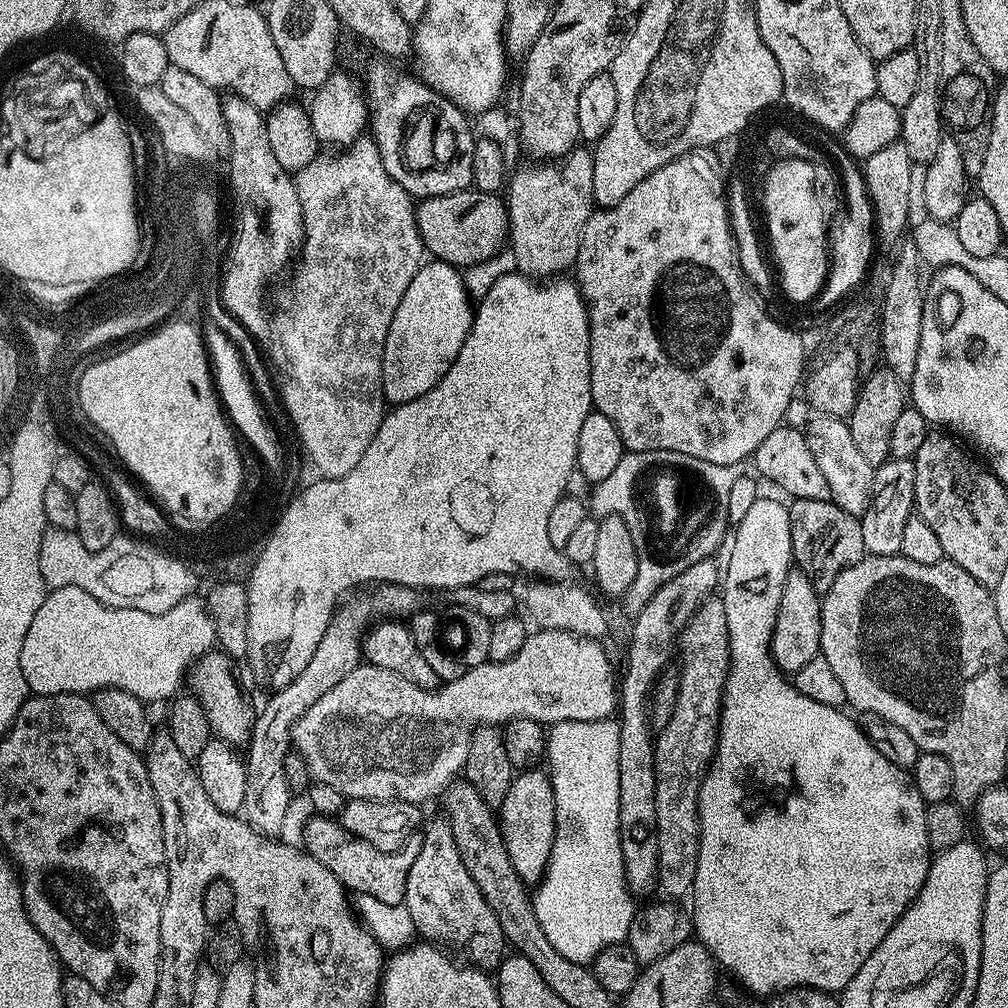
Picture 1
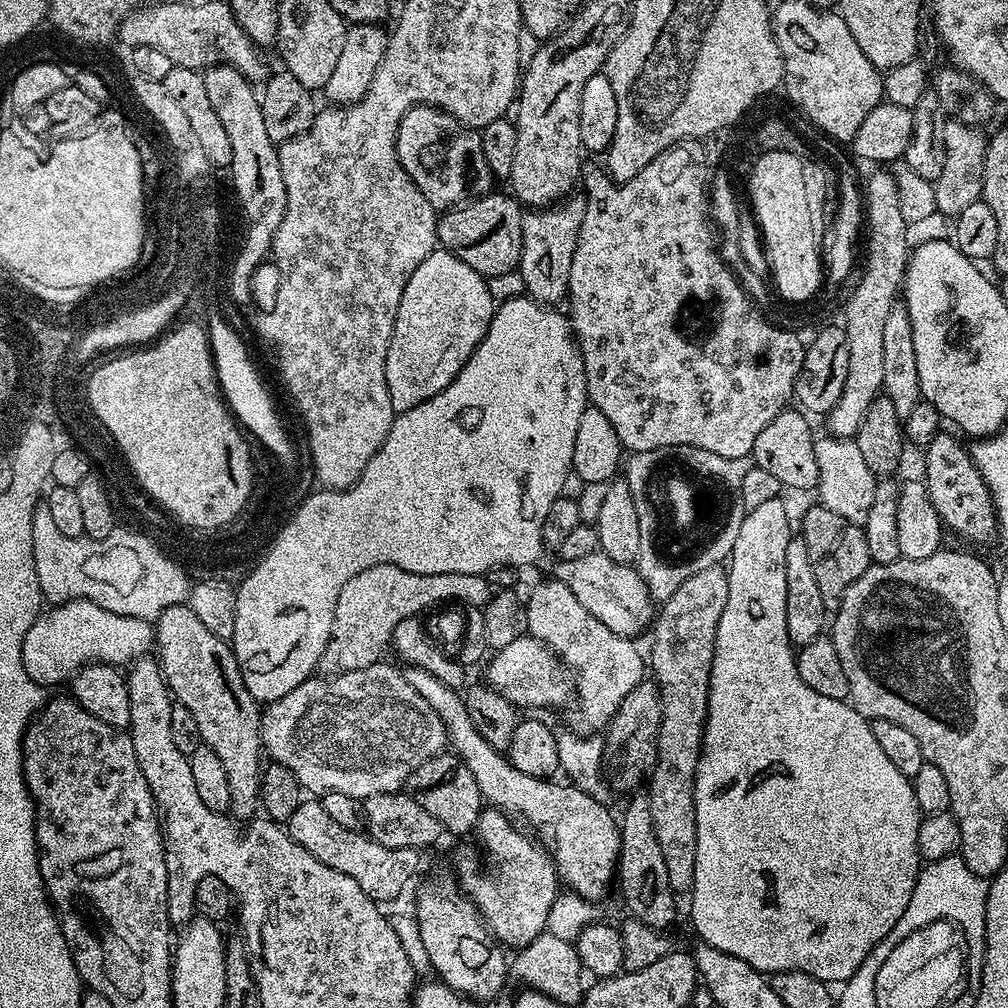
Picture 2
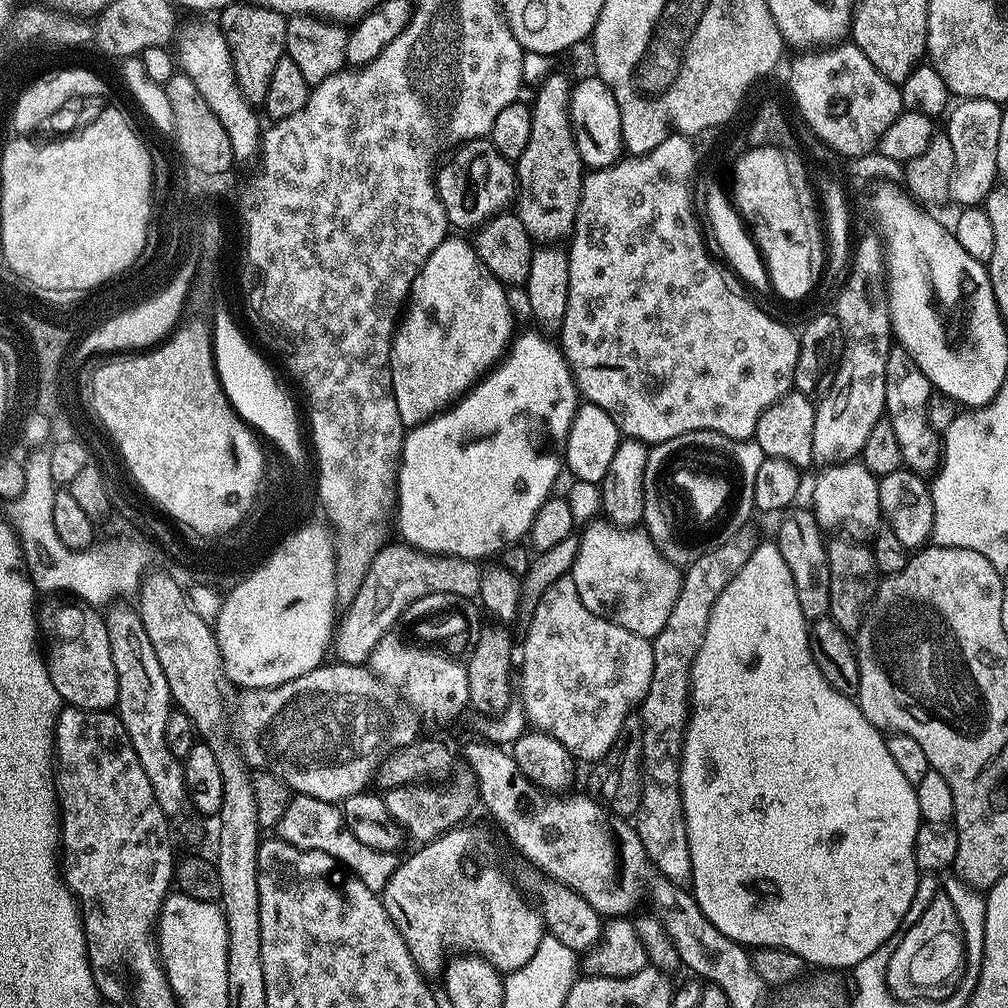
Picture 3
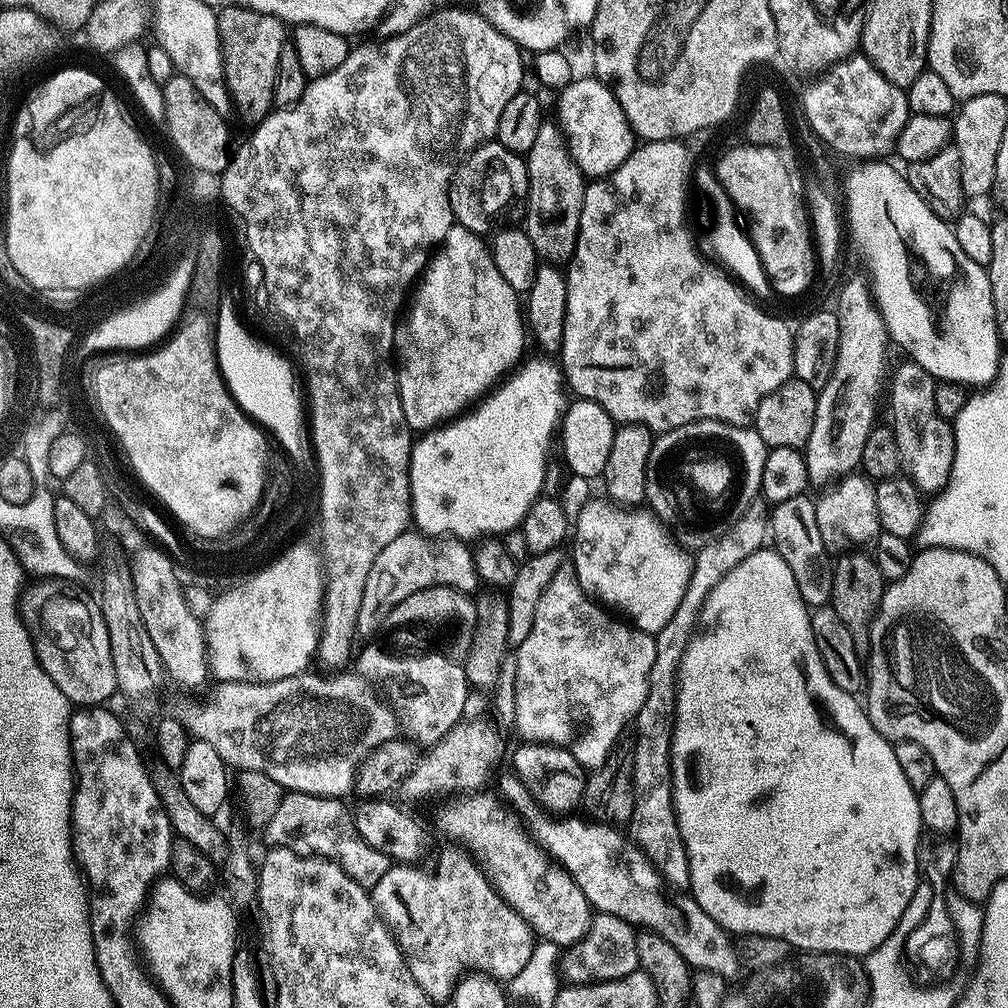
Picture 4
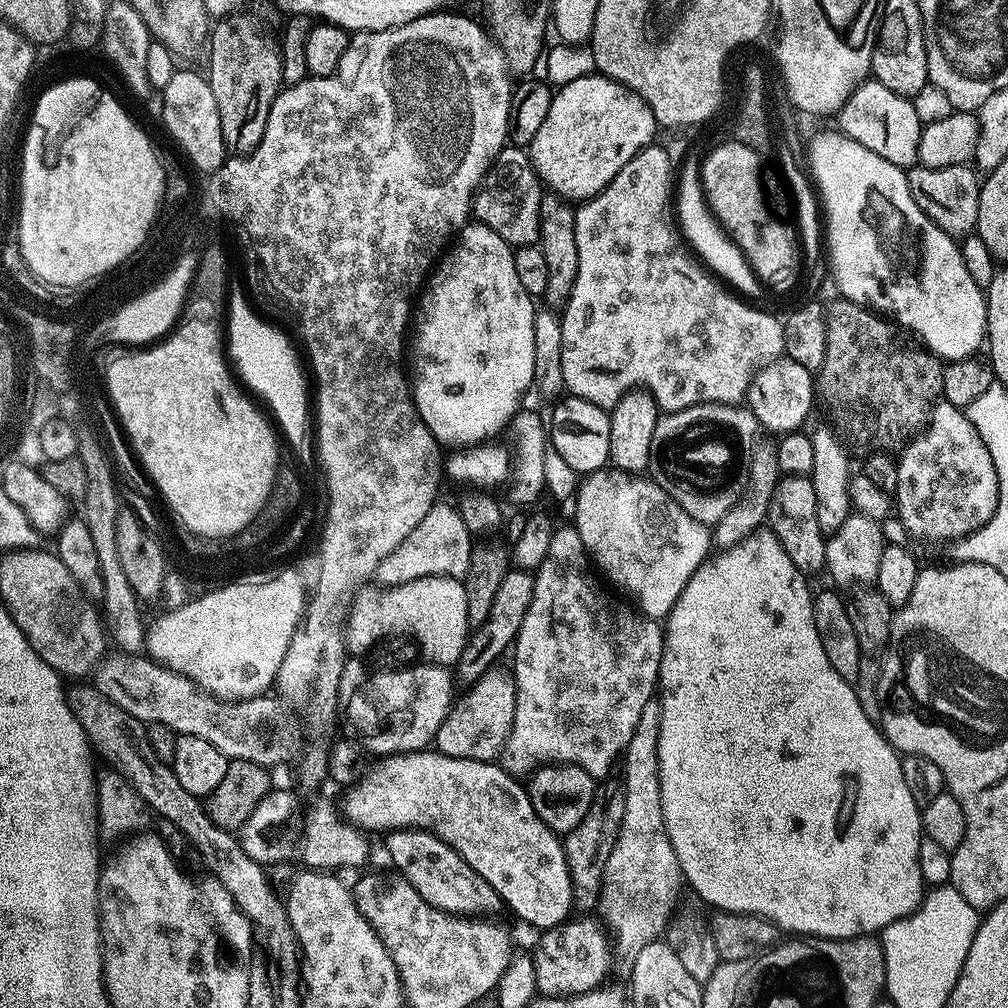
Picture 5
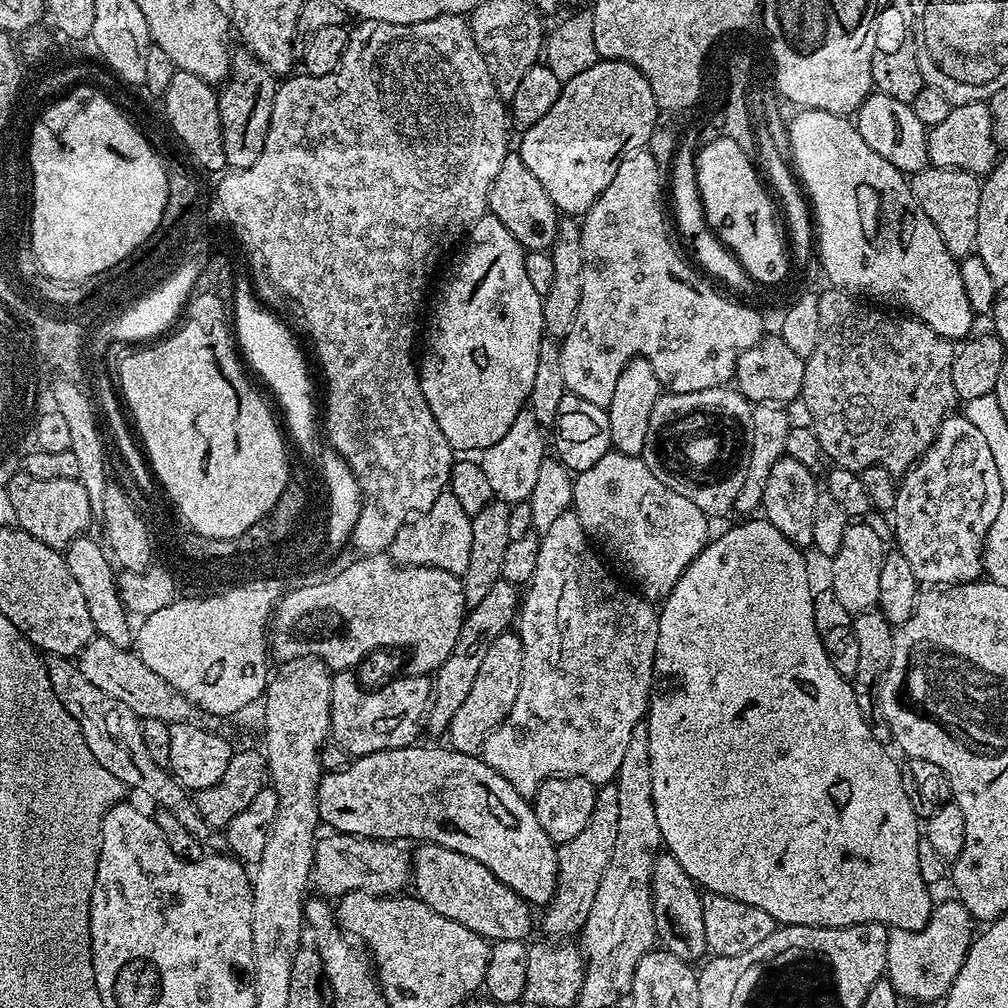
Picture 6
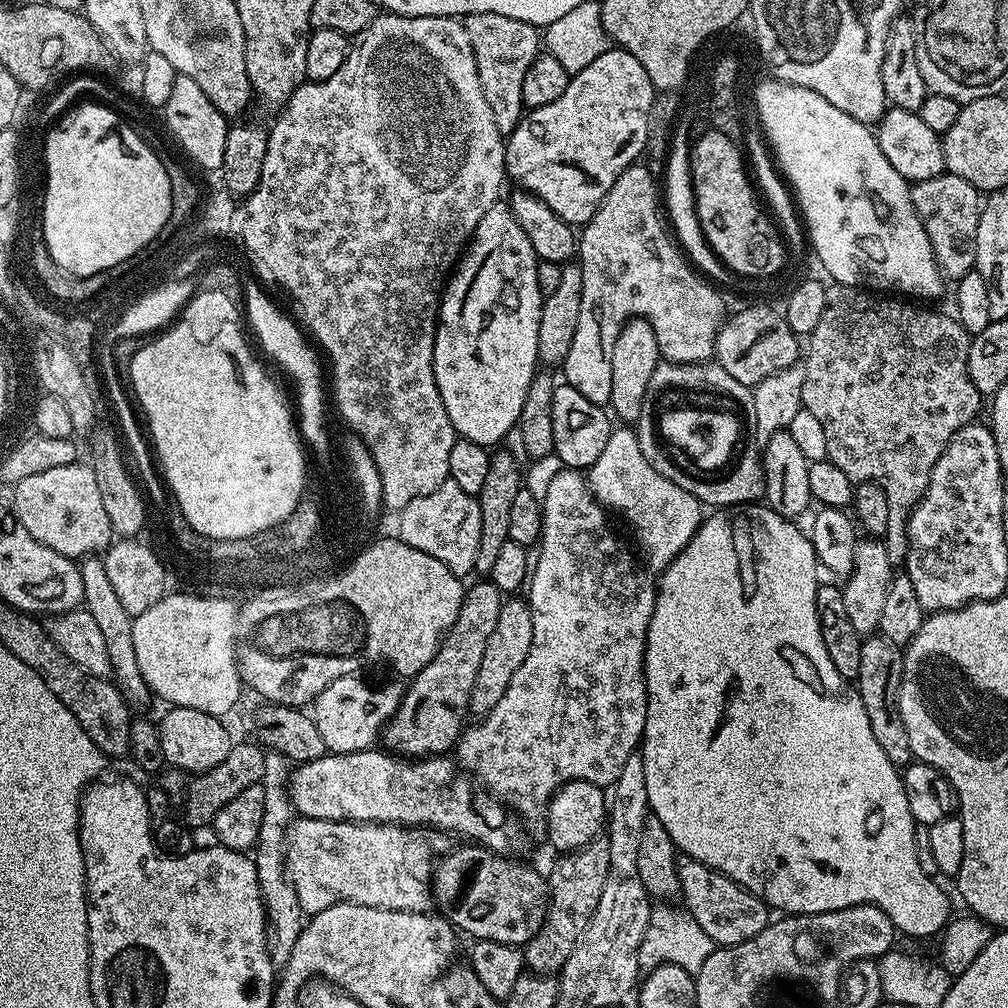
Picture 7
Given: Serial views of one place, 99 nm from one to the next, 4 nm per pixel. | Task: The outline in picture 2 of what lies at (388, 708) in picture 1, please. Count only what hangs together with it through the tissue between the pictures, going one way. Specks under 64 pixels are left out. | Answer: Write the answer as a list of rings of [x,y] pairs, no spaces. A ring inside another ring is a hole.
[[[523,636],[510,642],[510,646],[495,649],[493,656],[496,657],[492,661],[487,661],[487,683],[504,695],[511,704],[515,704],[517,709],[556,708],[573,695],[573,681],[560,657],[532,636]],[[381,662],[374,666],[366,666],[366,670],[354,670],[341,676],[316,679],[309,678],[294,690],[290,690],[290,694],[286,694],[281,700],[275,700],[274,703],[267,705],[260,717],[260,742],[267,759],[292,771],[294,778],[297,779],[305,793],[341,792],[347,796],[352,796],[357,802],[363,802],[366,797],[374,794],[398,792],[407,785],[410,774],[414,774],[414,770],[418,770],[418,766],[422,766],[430,758],[439,756],[445,751],[448,744],[448,732],[444,728],[442,718],[438,718],[434,706],[429,706],[426,698],[422,698],[422,694],[418,694],[418,690],[414,690],[414,686],[410,686],[410,682],[406,682],[404,673],[399,667],[396,669],[392,664]]]

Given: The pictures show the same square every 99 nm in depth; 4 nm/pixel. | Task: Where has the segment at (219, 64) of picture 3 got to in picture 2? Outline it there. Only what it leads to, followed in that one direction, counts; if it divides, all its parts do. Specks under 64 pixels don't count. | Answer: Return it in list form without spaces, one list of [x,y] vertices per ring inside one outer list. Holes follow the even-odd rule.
[[[217,66],[203,69],[203,73],[206,82],[206,95],[210,97],[210,103],[218,113],[218,119],[222,122],[226,135],[230,137],[230,150],[232,151],[231,191],[236,192],[239,188],[246,188],[256,194],[258,184],[270,182],[266,178],[260,180],[258,176],[282,176],[278,146],[270,138],[270,134],[266,134],[266,122],[262,119],[262,106],[257,89],[256,92],[252,89],[255,88],[253,81],[247,80],[237,68]]]

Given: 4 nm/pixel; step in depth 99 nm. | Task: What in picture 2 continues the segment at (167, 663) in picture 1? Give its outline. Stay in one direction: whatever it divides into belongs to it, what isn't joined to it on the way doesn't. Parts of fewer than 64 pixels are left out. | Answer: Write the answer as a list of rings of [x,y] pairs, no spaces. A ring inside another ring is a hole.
[[[68,600],[49,609],[41,611],[22,642],[22,666],[39,684],[51,686],[64,679],[65,683],[89,662],[128,666],[153,647],[154,628],[149,621],[119,616],[89,600]]]

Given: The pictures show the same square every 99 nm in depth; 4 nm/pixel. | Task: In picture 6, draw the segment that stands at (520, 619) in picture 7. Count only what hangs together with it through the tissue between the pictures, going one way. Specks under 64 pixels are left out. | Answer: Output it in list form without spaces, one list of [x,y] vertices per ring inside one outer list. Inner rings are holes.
[[[519,631],[503,632],[498,634],[498,638],[494,638],[494,642],[490,642],[490,650],[486,650],[482,666],[474,677],[474,686],[470,686],[470,694],[466,694],[462,706],[458,706],[454,718],[450,718],[446,739],[454,751],[479,753],[486,738],[490,738],[490,734],[495,732],[497,726],[510,714],[518,698],[518,690],[522,686],[523,657]]]

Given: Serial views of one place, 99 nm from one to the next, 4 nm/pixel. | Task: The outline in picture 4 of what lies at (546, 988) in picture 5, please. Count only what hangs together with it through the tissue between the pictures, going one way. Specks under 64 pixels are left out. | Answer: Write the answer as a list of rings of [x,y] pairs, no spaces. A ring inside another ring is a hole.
[[[596,912],[592,917],[592,927],[589,928],[588,933],[581,940],[577,941],[576,944],[567,945],[566,951],[559,957],[558,968],[562,973],[563,979],[569,985],[595,984],[601,980],[624,979],[625,976],[629,976],[630,973],[640,968],[638,946],[636,945],[637,935],[637,929],[633,925],[627,924],[622,918],[618,918],[614,914]]]

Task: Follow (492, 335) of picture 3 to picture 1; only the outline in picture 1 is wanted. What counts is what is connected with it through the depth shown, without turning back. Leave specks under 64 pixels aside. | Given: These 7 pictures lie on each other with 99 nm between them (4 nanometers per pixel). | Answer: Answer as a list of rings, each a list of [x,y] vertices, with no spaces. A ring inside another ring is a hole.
[[[435,258],[420,265],[418,274],[414,274],[414,282],[406,286],[406,294],[402,294],[402,302],[398,302],[398,310],[394,310],[394,322],[390,322],[386,346],[382,350],[382,386],[389,405],[414,402],[414,398],[422,398],[426,390],[434,390],[434,386],[442,382],[446,370],[450,370],[454,358],[458,358],[458,350],[462,350],[466,334],[470,334],[473,315],[474,304],[468,295],[461,269]]]

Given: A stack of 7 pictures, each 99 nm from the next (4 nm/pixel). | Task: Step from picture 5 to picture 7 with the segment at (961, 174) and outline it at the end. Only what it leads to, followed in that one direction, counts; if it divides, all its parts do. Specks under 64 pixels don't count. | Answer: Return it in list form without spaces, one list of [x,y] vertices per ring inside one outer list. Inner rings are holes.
[[[945,171],[943,176],[915,181],[911,190],[914,210],[926,230],[926,238],[930,238],[941,272],[949,281],[961,280],[976,266],[982,193],[970,186],[966,178],[958,178],[949,171]]]

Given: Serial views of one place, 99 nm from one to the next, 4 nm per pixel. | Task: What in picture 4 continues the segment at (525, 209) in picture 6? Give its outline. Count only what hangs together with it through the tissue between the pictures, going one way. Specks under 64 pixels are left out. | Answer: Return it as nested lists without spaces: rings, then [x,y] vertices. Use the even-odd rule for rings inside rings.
[[[498,142],[480,144],[456,169],[449,192],[455,223],[472,232],[487,233],[487,228],[497,227],[496,220],[503,218],[511,204],[527,205],[527,159],[519,152],[506,150]]]

